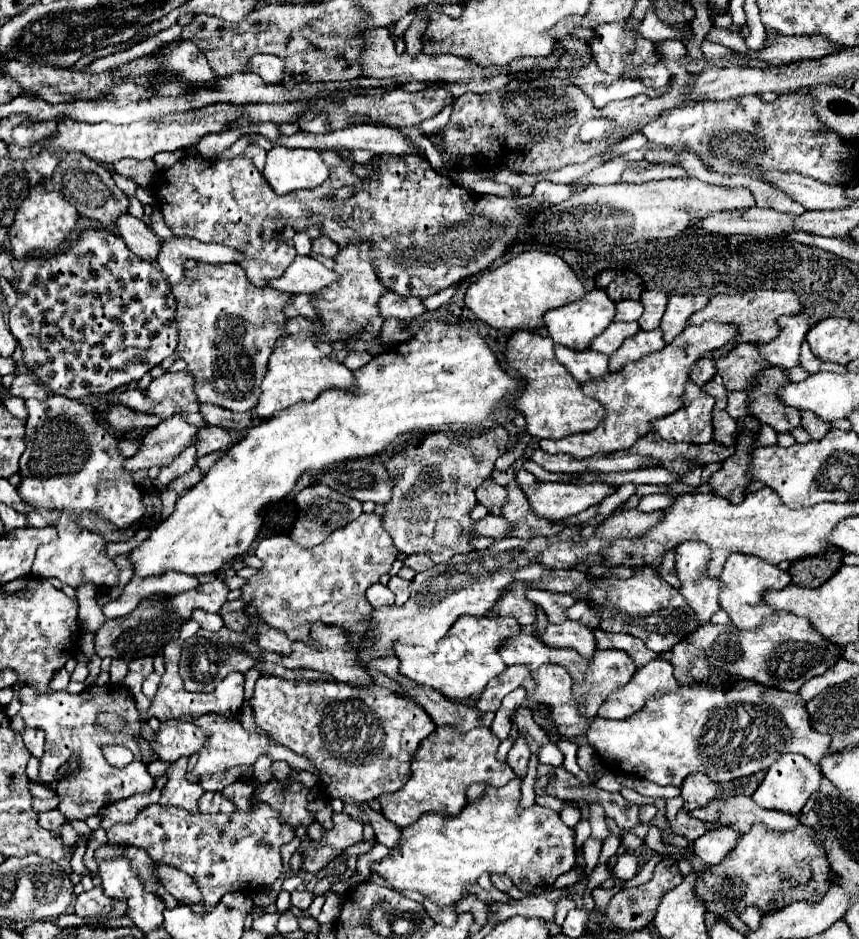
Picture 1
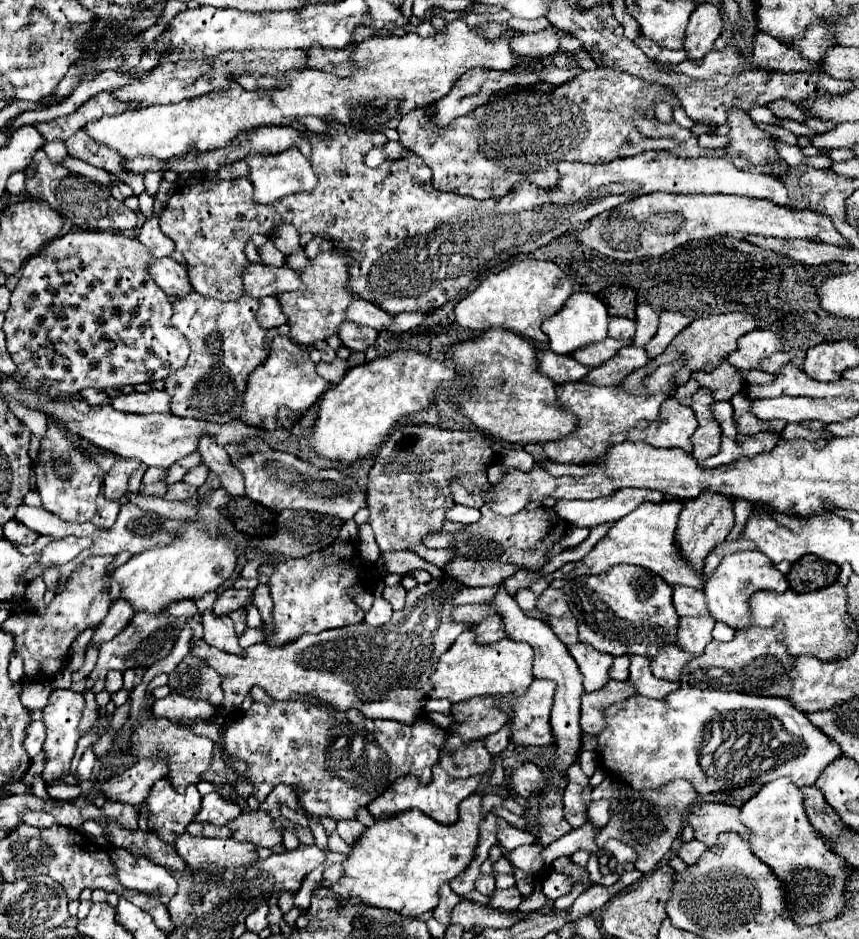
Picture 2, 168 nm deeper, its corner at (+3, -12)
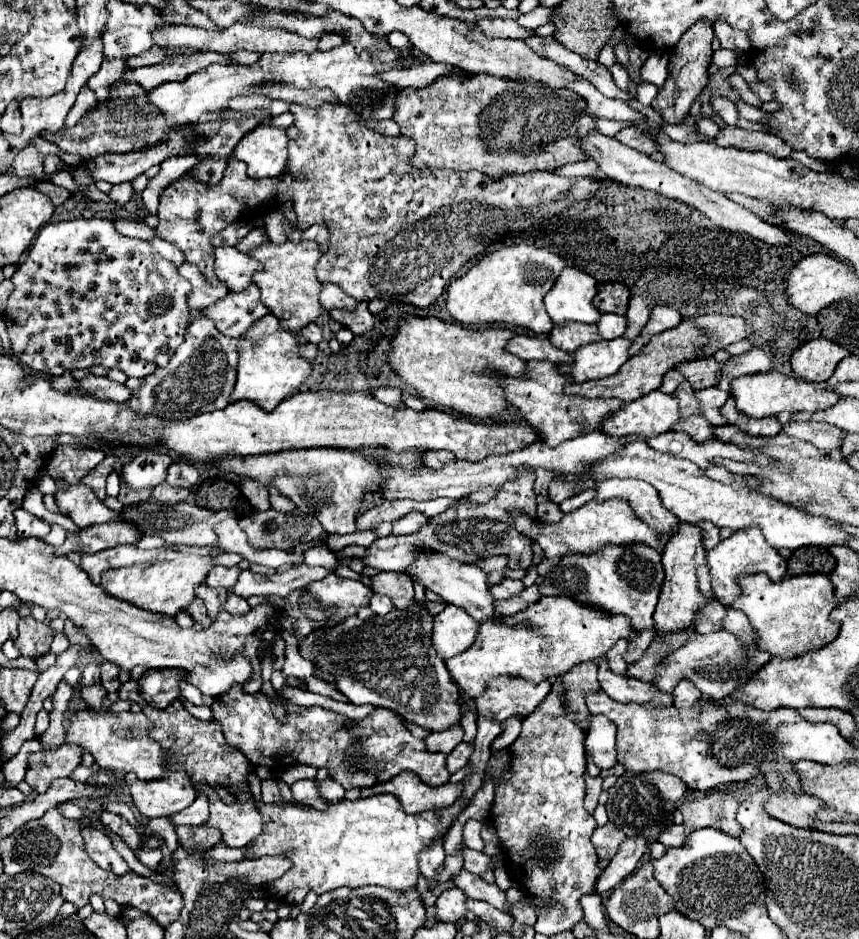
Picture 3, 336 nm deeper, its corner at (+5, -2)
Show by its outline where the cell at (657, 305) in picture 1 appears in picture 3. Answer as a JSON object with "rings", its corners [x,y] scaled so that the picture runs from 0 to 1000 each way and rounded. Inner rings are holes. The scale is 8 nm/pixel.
{"rings":[[[736,315],[733,324],[731,324],[729,339],[731,339],[731,349],[729,349],[726,358],[738,362],[745,356],[745,351],[752,347],[754,339],[757,339],[757,326],[752,324],[752,319],[745,317],[745,315]]]}

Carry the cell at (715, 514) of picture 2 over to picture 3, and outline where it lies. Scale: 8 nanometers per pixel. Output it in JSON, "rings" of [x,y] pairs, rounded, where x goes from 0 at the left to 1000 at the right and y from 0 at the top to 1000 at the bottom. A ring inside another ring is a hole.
{"rings":[[[792,556],[787,567],[780,569],[775,577],[775,586],[771,590],[771,603],[773,603],[773,622],[768,628],[766,645],[761,650],[761,662],[764,673],[787,673],[792,669],[801,669],[808,665],[808,652],[827,637],[829,624],[824,613],[824,601],[822,601],[822,586],[817,579],[817,564],[810,558],[796,558]]]}

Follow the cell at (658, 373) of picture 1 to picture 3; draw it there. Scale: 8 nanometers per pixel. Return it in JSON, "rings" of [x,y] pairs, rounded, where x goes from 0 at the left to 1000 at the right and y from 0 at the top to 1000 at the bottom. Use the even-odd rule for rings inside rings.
{"rings":[[[615,386],[615,405],[601,405],[601,403],[584,403],[584,413],[589,417],[589,426],[596,428],[610,445],[617,449],[617,454],[626,460],[629,469],[638,475],[650,475],[659,469],[666,469],[671,464],[678,464],[682,460],[696,458],[701,449],[717,437],[724,435],[724,426],[719,424],[678,424],[678,422],[659,422],[657,411],[668,407],[666,400],[657,400],[650,396],[647,388],[640,386]]]}

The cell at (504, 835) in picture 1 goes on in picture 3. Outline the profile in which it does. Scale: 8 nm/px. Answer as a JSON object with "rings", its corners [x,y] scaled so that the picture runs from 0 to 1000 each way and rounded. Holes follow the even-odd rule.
{"rings":[[[440,846],[414,854],[400,852],[384,856],[382,865],[349,860],[338,854],[305,856],[303,867],[310,880],[305,890],[293,897],[296,907],[291,912],[335,907],[342,918],[340,924],[312,944],[312,950],[333,963],[352,963],[359,948],[377,952],[396,944],[421,946],[433,941],[473,950],[484,944],[489,933],[487,909],[515,897],[542,858],[542,850],[536,848],[524,860],[473,867],[466,852],[456,846]]]}

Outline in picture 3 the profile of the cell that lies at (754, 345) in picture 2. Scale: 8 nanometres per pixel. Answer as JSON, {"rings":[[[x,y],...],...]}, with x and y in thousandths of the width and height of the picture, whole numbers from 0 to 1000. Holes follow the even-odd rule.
{"rings":[[[813,337],[810,347],[822,349],[829,356],[829,362],[815,373],[815,381],[829,379],[834,373],[845,371],[847,366],[871,360],[871,345],[866,339],[854,337]]]}

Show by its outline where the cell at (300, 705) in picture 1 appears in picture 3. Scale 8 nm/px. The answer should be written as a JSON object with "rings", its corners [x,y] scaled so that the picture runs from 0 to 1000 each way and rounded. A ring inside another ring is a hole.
{"rings":[[[272,731],[268,737],[249,743],[247,760],[258,771],[263,790],[277,797],[293,816],[312,816],[314,820],[345,814],[380,818],[384,829],[398,835],[400,841],[428,839],[456,831],[466,822],[482,822],[498,837],[519,835],[524,829],[519,803],[498,801],[496,790],[484,786],[452,754],[438,754],[421,767],[407,767],[373,752],[345,752],[338,745],[314,743],[305,737],[284,739],[279,731]],[[319,750],[331,752],[331,769],[319,763]],[[405,769],[410,775],[403,775]]]}

